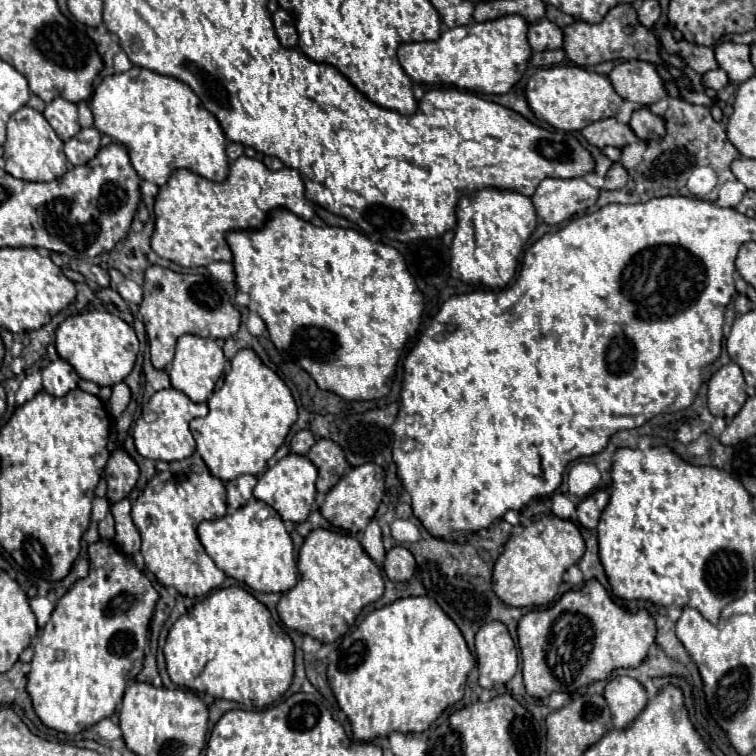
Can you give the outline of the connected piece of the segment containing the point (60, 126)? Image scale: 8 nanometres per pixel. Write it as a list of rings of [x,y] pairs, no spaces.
[[[55,97],[51,103],[47,103],[43,115],[49,121],[49,125],[55,129],[59,139],[67,141],[73,135],[77,135],[79,121],[77,121],[77,105],[75,103],[67,101],[63,97]]]

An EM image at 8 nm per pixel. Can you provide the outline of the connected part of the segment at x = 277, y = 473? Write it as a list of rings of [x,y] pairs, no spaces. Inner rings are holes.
[[[289,453],[259,477],[259,483],[253,489],[253,495],[265,501],[267,505],[271,505],[281,515],[283,521],[301,523],[307,519],[315,503],[315,479],[317,479],[317,469],[307,457]]]

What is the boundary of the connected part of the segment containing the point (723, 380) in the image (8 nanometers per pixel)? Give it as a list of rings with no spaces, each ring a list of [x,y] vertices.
[[[727,363],[709,379],[709,411],[719,417],[733,417],[745,403],[745,381],[737,363]]]

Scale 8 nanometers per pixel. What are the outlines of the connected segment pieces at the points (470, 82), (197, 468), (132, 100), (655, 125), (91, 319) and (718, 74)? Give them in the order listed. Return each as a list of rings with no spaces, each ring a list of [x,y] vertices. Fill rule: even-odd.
[[[505,15],[495,21],[469,23],[441,33],[437,41],[403,43],[397,51],[405,73],[427,85],[455,87],[473,93],[507,93],[523,75],[531,57],[527,21],[521,15]]]
[[[199,455],[169,463],[165,471],[159,471],[147,483],[133,505],[131,517],[141,535],[141,555],[161,585],[171,585],[187,597],[203,597],[223,583],[225,573],[215,567],[211,557],[205,555],[197,537],[197,525],[205,519],[219,519],[225,511],[225,483],[211,475]]]
[[[131,67],[125,73],[113,73],[105,77],[93,91],[89,99],[89,107],[93,113],[93,125],[99,133],[109,135],[113,141],[121,143],[129,151],[131,165],[139,173],[141,179],[147,179],[155,185],[163,185],[173,169],[189,169],[209,181],[223,181],[229,171],[229,161],[225,153],[227,137],[221,131],[215,115],[209,113],[199,97],[191,91],[189,85],[181,83],[175,77],[159,75],[145,67]]]
[[[641,107],[641,109],[633,111],[631,129],[639,139],[643,139],[647,143],[661,141],[665,137],[665,121],[657,115],[653,115],[647,107]]]
[[[105,309],[67,317],[57,327],[55,335],[57,335],[55,345],[59,357],[69,361],[81,379],[95,381],[97,385],[115,385],[123,381],[131,373],[139,351],[139,339],[133,327],[129,327],[121,317]]]
[[[713,69],[713,71],[703,73],[703,85],[709,87],[709,89],[719,91],[719,89],[723,89],[727,83],[729,83],[729,77],[727,77],[727,73],[725,73],[723,69]]]

